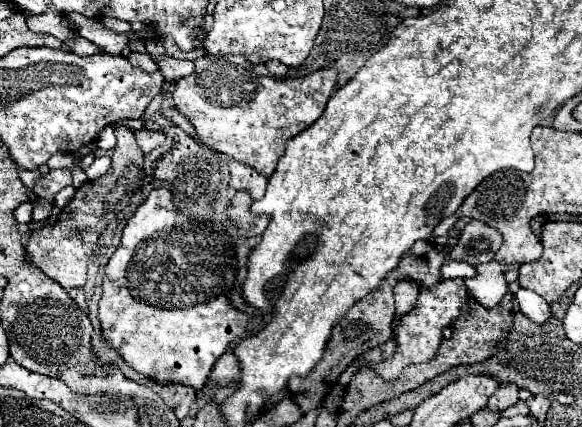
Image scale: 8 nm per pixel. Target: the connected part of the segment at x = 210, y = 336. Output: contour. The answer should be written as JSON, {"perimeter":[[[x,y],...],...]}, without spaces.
{"perimeter":[[[153,189],[127,221],[121,245],[105,267],[99,321],[105,343],[109,343],[131,369],[159,385],[181,383],[201,389],[215,361],[229,345],[239,341],[241,335],[245,337],[247,331],[253,331],[259,319],[243,315],[227,303],[227,293],[235,279],[235,263],[233,243],[225,227],[209,221],[193,221],[193,217],[185,217],[185,213],[173,213],[171,199],[169,189]]]}

